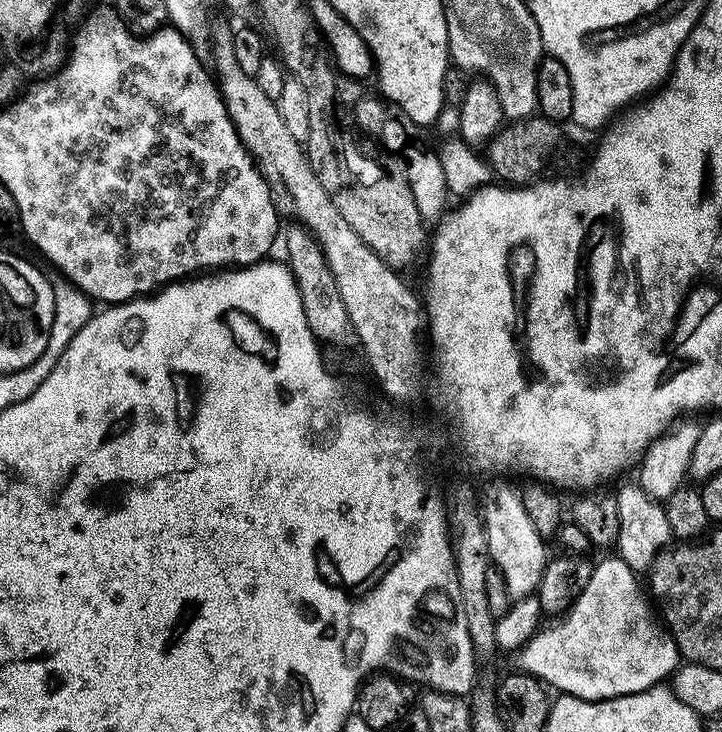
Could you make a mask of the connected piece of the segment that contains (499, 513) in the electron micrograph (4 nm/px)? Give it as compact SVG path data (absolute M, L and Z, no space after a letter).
M492 484L484 492L482 503L484 533L488 539L488 558L502 570L506 578L509 597L528 598L537 591L540 579L550 559L550 552L544 549L546 540L539 536L534 528L530 514L526 514L521 493L504 484Z

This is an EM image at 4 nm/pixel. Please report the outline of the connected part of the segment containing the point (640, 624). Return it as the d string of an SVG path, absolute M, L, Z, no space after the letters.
M619 556L606 558L594 564L594 570L584 590L577 596L560 618L536 629L521 645L517 653L519 669L569 696L583 700L599 700L604 697L629 696L635 692L645 692L667 681L681 663L680 651L657 616L651 601L638 584L639 577Z

